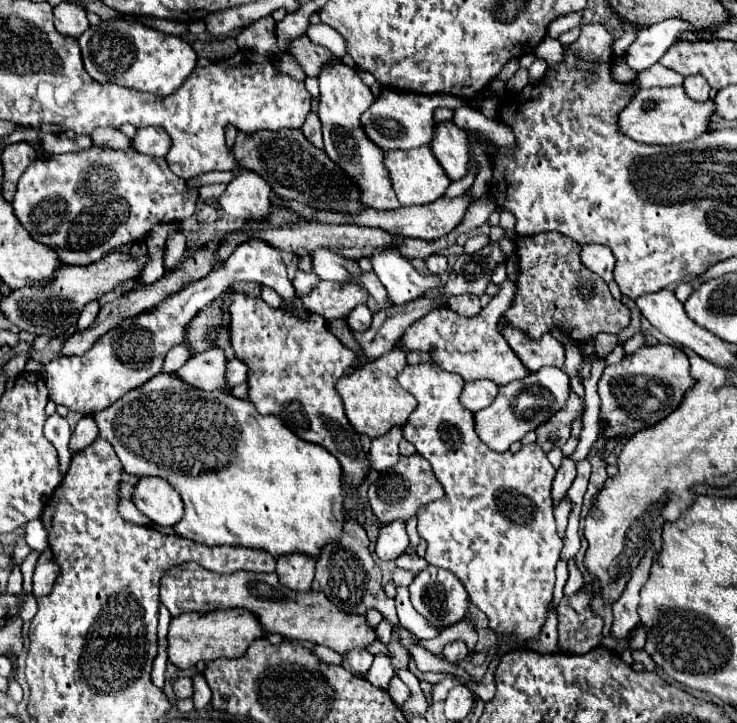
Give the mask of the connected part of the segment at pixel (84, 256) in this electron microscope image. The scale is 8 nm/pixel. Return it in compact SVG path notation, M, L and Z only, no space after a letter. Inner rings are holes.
M92 146L78 152L36 158L20 176L12 208L14 216L30 232L30 236L36 242L52 248L60 262L86 266L120 246L142 240L156 224L176 222L192 216L196 212L196 200L198 188L190 188L184 178L172 174L164 158L144 156L132 148L112 150Z

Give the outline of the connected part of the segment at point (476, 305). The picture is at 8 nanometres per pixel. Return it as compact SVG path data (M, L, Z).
M460 294L448 300L448 308L452 308L454 312L462 316L474 316L480 312L480 300L474 294Z

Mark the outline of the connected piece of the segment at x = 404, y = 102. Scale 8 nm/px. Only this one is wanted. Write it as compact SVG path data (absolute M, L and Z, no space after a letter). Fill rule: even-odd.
M386 88L380 98L364 112L364 130L380 146L382 150L410 150L428 146L432 142L432 134L436 128L434 110L438 106L460 108L464 104L462 98L446 96L446 94L408 94L406 90L390 90Z

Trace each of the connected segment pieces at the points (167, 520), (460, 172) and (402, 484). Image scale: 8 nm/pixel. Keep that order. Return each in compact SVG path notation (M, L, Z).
M144 478L136 484L134 504L156 526L176 526L184 514L180 494L160 478Z
M440 122L440 130L436 130L436 142L432 142L430 148L452 182L466 176L470 150L468 136L462 128L452 122Z
M420 454L400 456L400 462L392 470L382 472L378 480L370 484L370 490L368 490L370 506L382 524L388 524L392 520L408 520L416 516L416 510L420 506L434 502L442 496L444 496L444 488L432 474L432 468L426 462L426 458L422 458Z

